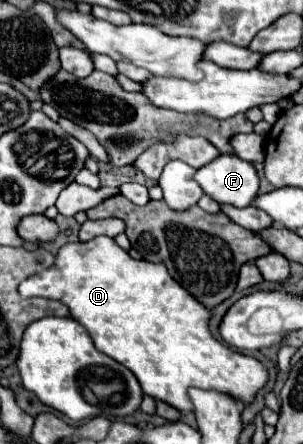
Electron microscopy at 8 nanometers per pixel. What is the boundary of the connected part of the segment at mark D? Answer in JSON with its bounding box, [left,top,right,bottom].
[19,237,269,413]

